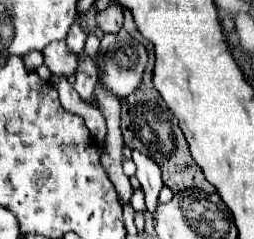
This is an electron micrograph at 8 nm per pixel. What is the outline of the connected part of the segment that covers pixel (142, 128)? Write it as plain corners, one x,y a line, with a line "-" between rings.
142,40
142,44
146,46
150,60
148,60
140,88
136,92
132,92
132,96
122,100
122,136
124,136
124,142
128,148
140,150
142,154
146,154
154,162
158,162
162,168
164,184
168,188
172,188
174,192
186,190
186,188
200,188
202,192
214,192
216,188
204,178
202,168
192,160
186,138
178,126
176,116
166,108
162,96
158,94
158,90
152,84
152,68
154,68
152,44
146,40

